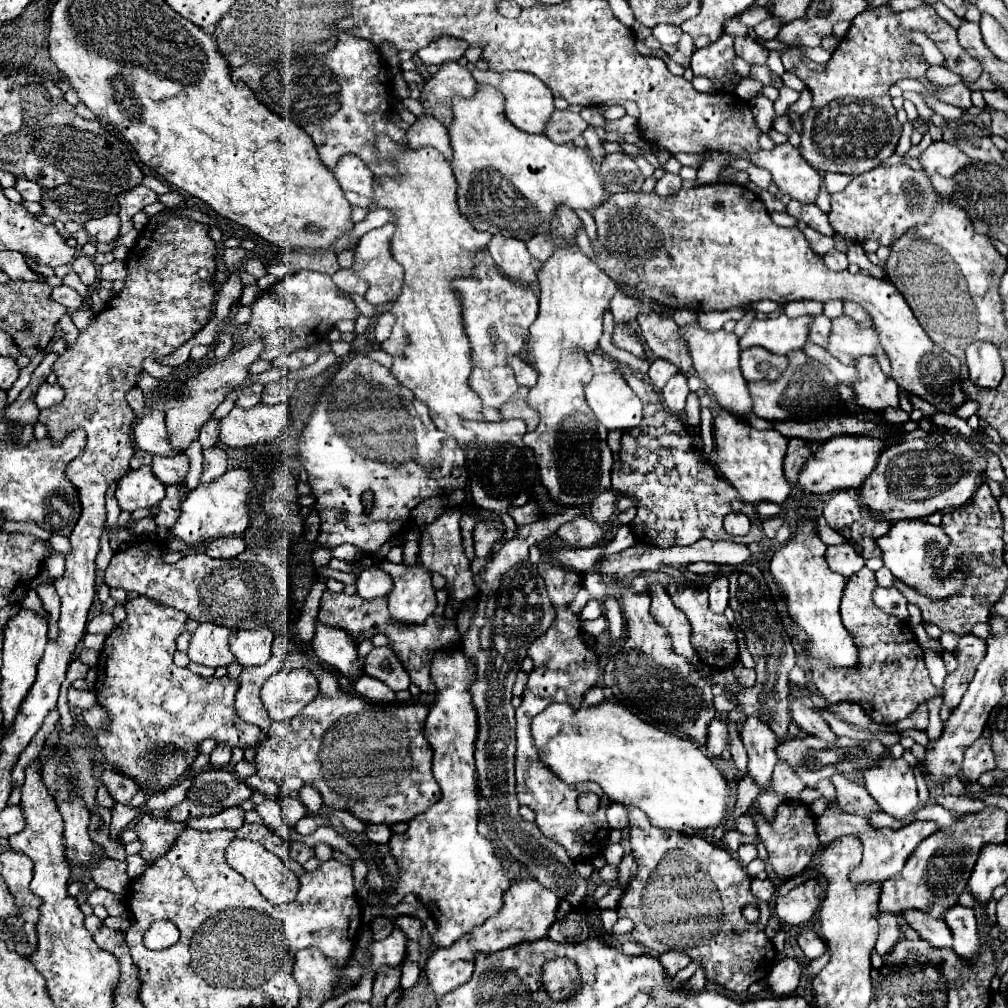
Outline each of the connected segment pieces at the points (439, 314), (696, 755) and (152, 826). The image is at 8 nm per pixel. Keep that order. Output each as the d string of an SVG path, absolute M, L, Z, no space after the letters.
M378 134L376 140L374 140L374 146L376 146L376 150L378 150L378 156L384 158L384 160L390 160L392 164L396 164L396 170L398 170L398 176L396 176L396 178L390 178L390 176L376 176L376 178L374 178L374 204L380 206L380 208L386 208L386 210L392 210L392 214L394 214L394 218L396 218L396 220L394 220L396 232L394 232L394 236L392 236L390 248L392 248L392 258L404 268L404 286L402 286L402 292L400 292L400 296L396 298L396 302L394 302L392 308L390 308L390 312L396 316L396 324L394 324L394 328L392 328L390 338L388 338L386 342L382 342L382 350L394 356L394 366L392 366L394 378L396 378L400 384L404 384L408 390L412 390L414 396L416 396L418 400L422 400L422 402L430 408L430 418L432 418L432 422L434 422L435 426L439 430L454 436L459 445L467 445L474 439L474 436L470 430L464 428L462 422L465 420L482 420L482 414L480 414L480 410L482 410L482 400L480 400L480 398L470 390L470 386L468 386L468 376L470 376L470 370L472 370L470 342L468 342L468 336L464 334L464 328L462 328L462 308L460 308L460 300L458 300L458 294L452 290L450 282L452 282L456 276L470 276L470 274L472 274L472 256L474 256L476 252L486 250L492 236L486 234L486 232L474 230L474 228L470 226L470 222L464 220L464 216L460 214L458 204L456 204L456 188L458 188L458 186L456 186L456 178L454 178L454 174L452 174L450 164L444 160L444 156L440 156L440 152L436 152L434 148L418 148L418 150L412 150L412 148L408 148L408 146L396 144L396 142L390 140L386 134Z
M608 700L586 708L572 708L572 704L550 704L544 712L534 716L530 732L540 752L542 764L552 774L556 774L568 786L582 782L600 784L612 802L642 810L650 818L650 824L656 828L692 832L700 828L712 828L724 820L724 810L728 808L732 790L730 784L724 782L716 762L702 754L704 750L696 742L658 730L656 726L640 720L630 712L630 708L622 704Z
M144 816L138 820L134 830L138 832L138 838L142 842L142 852L140 856L152 864L160 856L172 848L176 838L182 834L186 824L182 822L172 822L168 818L154 818L154 816Z

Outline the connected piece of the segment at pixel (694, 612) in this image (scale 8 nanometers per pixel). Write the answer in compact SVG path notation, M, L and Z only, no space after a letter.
M668 584L666 592L670 594L672 602L688 616L690 624L692 624L692 646L698 652L700 660L712 668L728 668L732 666L732 662L738 660L738 648L736 648L736 636L734 630L730 626L730 622L726 620L726 616L722 614L714 614L708 608L708 592L702 584L694 584L694 586L686 586L686 584Z

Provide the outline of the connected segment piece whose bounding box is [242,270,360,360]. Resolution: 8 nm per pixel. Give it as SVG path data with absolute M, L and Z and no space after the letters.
M300 270L272 284L270 290L264 290L250 304L250 308L252 318L248 322L248 330L244 330L242 334L242 344L264 338L264 352L260 352L262 360L274 360L278 356L316 346L320 340L324 340L324 336L330 332L330 328L334 328L338 320L356 320L360 316L356 304L340 294L328 274L312 270Z

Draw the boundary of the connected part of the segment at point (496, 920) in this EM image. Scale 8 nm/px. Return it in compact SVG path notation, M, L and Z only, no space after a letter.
M524 878L514 882L508 892L504 892L504 904L498 914L488 918L482 926L476 926L468 936L462 936L456 940L450 948L436 950L428 964L426 964L426 976L428 982L436 994L436 998L442 998L444 994L452 992L460 984L468 982L474 972L474 958L476 954L494 954L504 948L512 948L516 944L540 940L548 934L548 928L556 920L556 908L560 900L552 890L546 890L542 884L538 884L534 878Z

